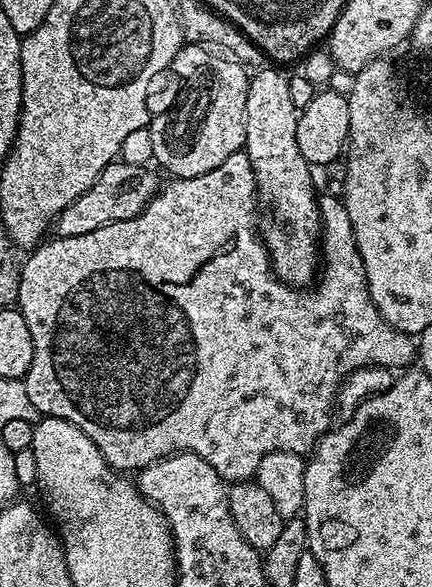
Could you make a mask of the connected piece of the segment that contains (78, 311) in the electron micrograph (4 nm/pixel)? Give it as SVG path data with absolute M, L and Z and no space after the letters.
M245 149L228 156L228 160L224 160L220 168L212 168L212 172L191 178L174 178L165 186L166 183L136 217L104 224L96 228L96 232L84 232L84 236L51 237L29 251L27 258L30 259L21 263L16 306L22 311L24 320L28 320L28 332L32 332L34 341L32 368L28 368L24 379L28 400L32 400L39 415L76 424L76 428L80 428L80 432L84 432L84 436L88 436L88 440L100 448L104 460L108 460L113 470L141 472L146 466L172 454L195 454L200 456L200 460L208 460L223 482L245 482L257 475L260 460L272 452L283 450L309 455L331 429L330 413L334 410L334 397L338 394L342 378L361 366L409 367L416 358L416 342L411 335L392 328L392 324L380 316L376 304L372 304L364 260L360 260L352 220L348 220L348 208L341 197L333 198L326 194L318 198L322 216L320 242L324 247L320 281L309 288L295 288L276 277L266 247L256 233L256 226L254 230L254 213L260 207L260 195Z

